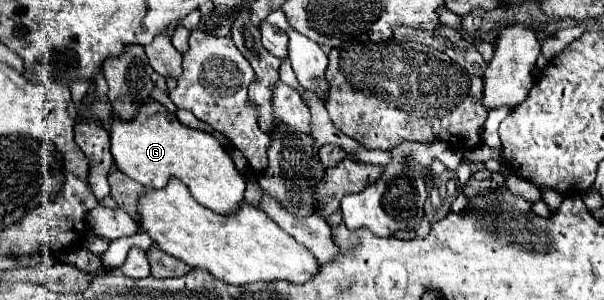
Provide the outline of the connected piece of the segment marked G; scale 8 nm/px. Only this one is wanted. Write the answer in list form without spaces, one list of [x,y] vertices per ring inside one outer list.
[[[152,99],[130,121],[112,115],[110,143],[116,167],[144,187],[162,189],[170,177],[178,177],[200,205],[224,215],[236,211],[244,201],[246,181],[224,147],[210,133],[182,125],[174,113]]]

